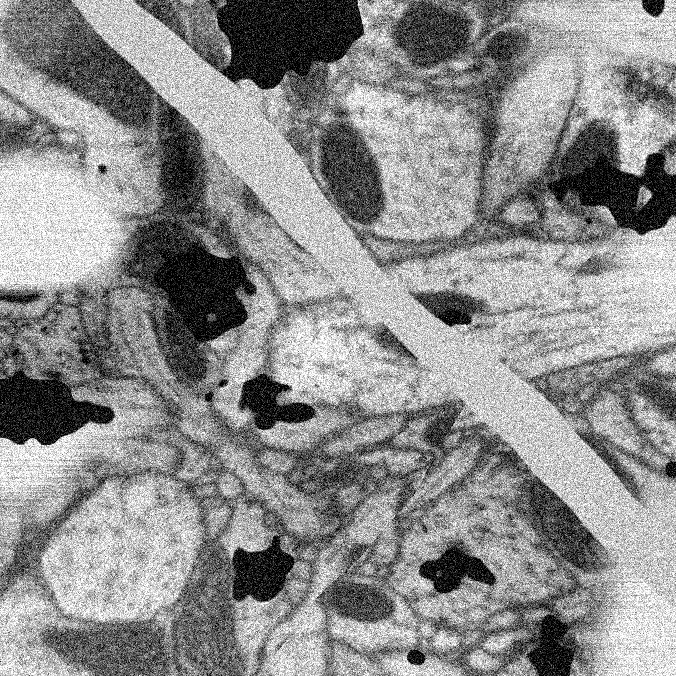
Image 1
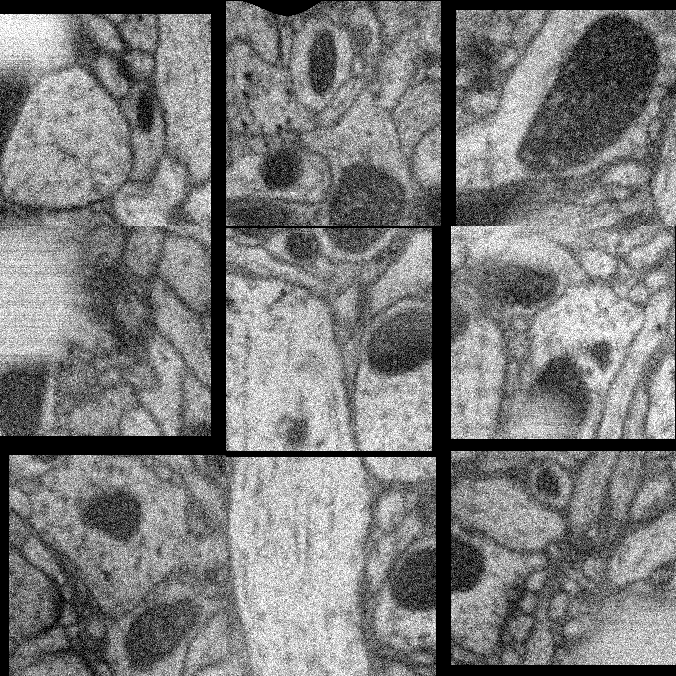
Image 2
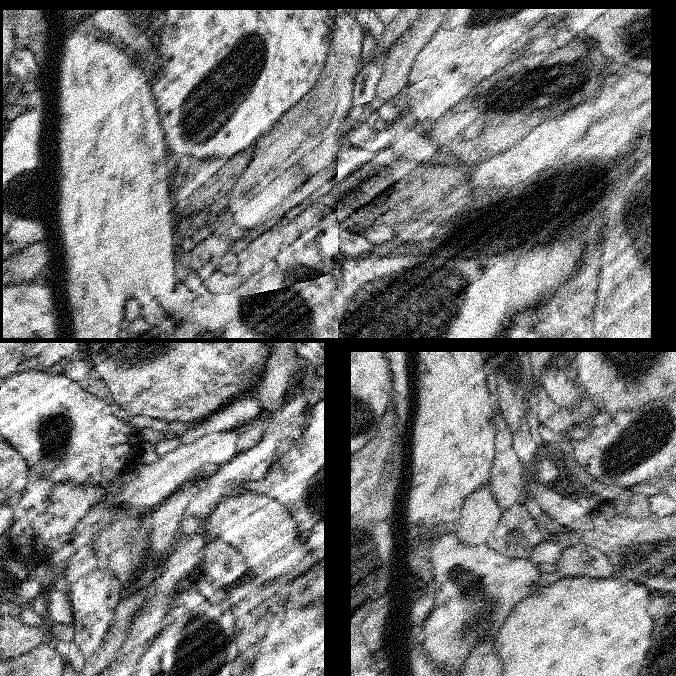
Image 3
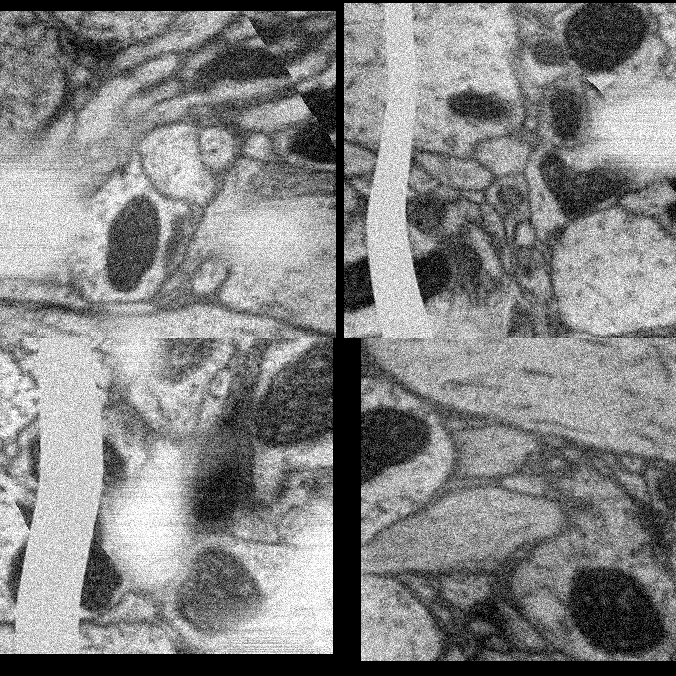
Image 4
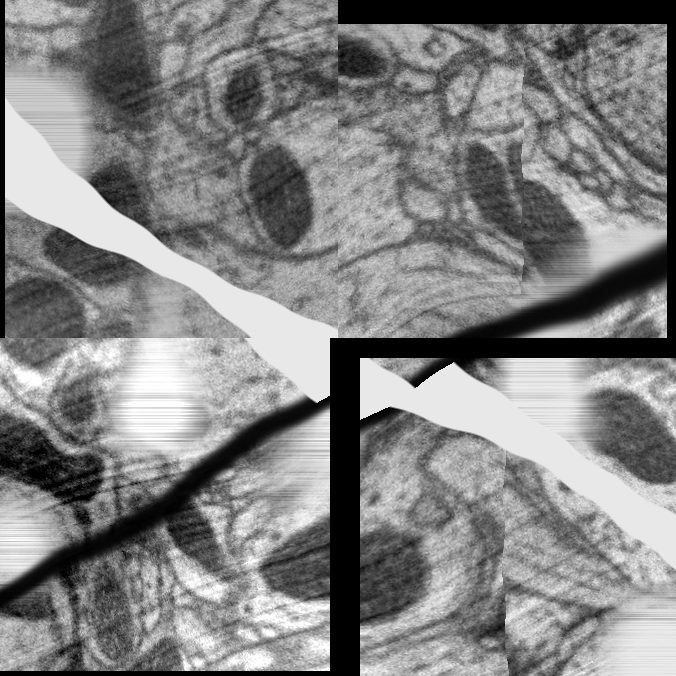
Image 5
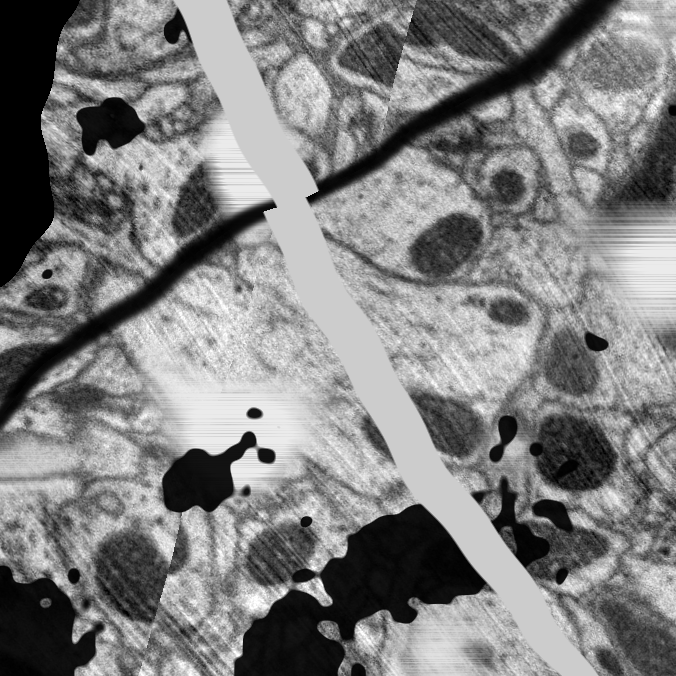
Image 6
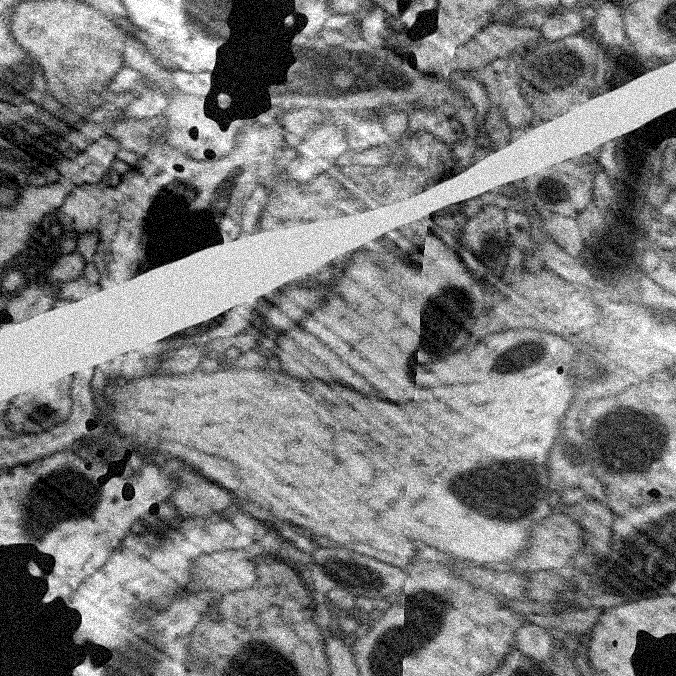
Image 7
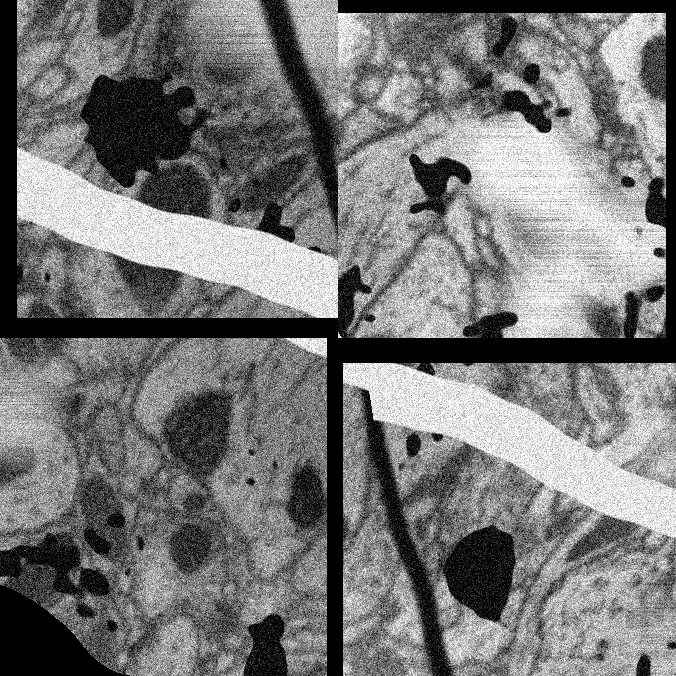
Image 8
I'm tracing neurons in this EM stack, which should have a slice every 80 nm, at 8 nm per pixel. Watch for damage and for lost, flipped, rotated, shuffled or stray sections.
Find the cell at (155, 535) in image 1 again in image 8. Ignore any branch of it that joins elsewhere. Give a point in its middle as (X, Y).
(10, 473)

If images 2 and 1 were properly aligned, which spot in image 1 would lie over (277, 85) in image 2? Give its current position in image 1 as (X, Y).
(30, 332)

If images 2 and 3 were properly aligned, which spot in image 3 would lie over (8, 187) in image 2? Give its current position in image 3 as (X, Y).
(643, 594)

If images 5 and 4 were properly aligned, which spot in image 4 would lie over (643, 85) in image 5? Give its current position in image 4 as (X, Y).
(0, 70)

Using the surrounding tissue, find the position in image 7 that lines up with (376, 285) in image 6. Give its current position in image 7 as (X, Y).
(381, 418)

